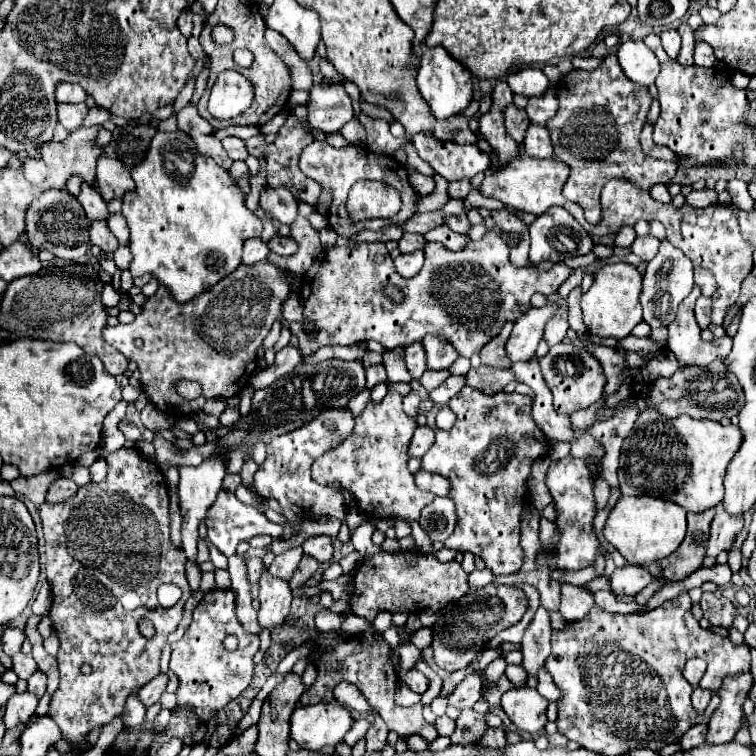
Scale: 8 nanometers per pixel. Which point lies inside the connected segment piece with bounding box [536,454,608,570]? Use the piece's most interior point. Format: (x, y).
(569, 481)

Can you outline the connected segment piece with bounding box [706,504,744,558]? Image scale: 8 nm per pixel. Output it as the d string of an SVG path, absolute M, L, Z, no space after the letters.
M722 504L716 506L716 516L712 520L710 526L710 538L708 538L708 546L706 546L706 556L716 558L720 552L730 550L736 534L744 528L744 520L734 520L732 516L726 516L726 512L722 512Z

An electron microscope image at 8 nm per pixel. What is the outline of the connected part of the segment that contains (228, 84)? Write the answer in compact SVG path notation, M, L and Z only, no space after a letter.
M226 70L212 86L208 110L216 118L232 118L252 104L250 82L236 70Z

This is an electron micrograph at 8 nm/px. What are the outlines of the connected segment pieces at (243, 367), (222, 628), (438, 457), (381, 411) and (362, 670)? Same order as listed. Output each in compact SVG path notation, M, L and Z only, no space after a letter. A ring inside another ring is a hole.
M262 260L254 266L240 266L236 272L226 276L226 280L220 280L210 292L196 296L190 300L190 304L174 304L170 300L170 294L164 288L158 288L154 296L150 296L142 304L142 312L134 318L130 324L118 324L114 328L104 328L104 340L110 342L116 350L120 350L128 360L138 364L140 370L140 382L142 390L148 394L150 402L162 410L164 414L172 418L190 416L198 410L202 410L204 402L208 398L230 398L236 394L242 394L242 390L248 386L250 376L256 370L256 352L266 334L270 332L274 322L282 322L282 306L290 298L290 272L280 266L272 266L268 260ZM142 340L142 346L138 348L134 342ZM180 378L194 380L202 386L204 394L202 398L188 402L176 394L172 384Z
M210 590L204 594L202 602L192 612L192 624L180 642L172 644L170 670L178 676L180 688L176 692L178 704L192 704L202 722L208 722L214 712L224 708L228 702L238 698L244 688L248 688L254 670L254 654L258 652L260 640L242 632L238 620L234 620L234 592L230 590ZM234 634L238 638L238 648L234 654L224 654L222 640Z
M464 386L454 398L450 398L448 406L456 414L456 422L452 430L444 432L438 430L434 424L436 412L440 410L434 406L430 414L426 414L430 428L436 432L434 446L422 456L422 468L434 474L442 474L450 480L452 490L450 498L456 504L458 512L458 528L454 534L444 542L446 548L454 548L458 552L472 552L480 556L486 562L486 568L490 568L494 574L512 574L518 572L524 564L524 550L520 546L520 520L522 512L528 504L528 480L532 472L532 464L540 460L546 454L528 454L528 440L534 440L542 446L542 452L546 452L546 446L550 446L548 438L542 434L542 430L536 426L530 414L532 400L522 394L504 394L498 392L494 396L486 396L470 386Z
M388 392L380 406L368 404L366 410L356 416L352 434L338 448L326 452L326 456L320 456L312 464L312 478L318 484L332 484L338 480L342 488L348 488L354 494L358 508L368 518L400 516L418 520L420 510L436 496L420 490L408 470L408 446L416 426L416 418L402 410L402 396Z
M368 628L366 632L356 635L356 637L350 636L348 638L340 638L336 631L332 630L326 634L318 634L318 642L324 646L320 650L320 656L318 654L312 656L312 660L316 662L318 678L310 686L310 690L306 690L304 696L300 698L302 704L322 702L322 698L326 698L330 702L330 700L334 700L332 698L332 690L334 690L336 684L352 682L366 696L366 700L370 704L370 710L376 710L376 716L386 720L388 730L394 730L400 738L408 738L410 734L420 734L428 742L432 742L438 736L434 724L428 724L422 718L424 706L420 702L418 702L418 706L412 706L412 708L396 706L394 688L396 688L396 682L398 682L398 674L396 674L394 666L390 664L390 648L388 648L388 644L382 640L382 636L374 628Z

